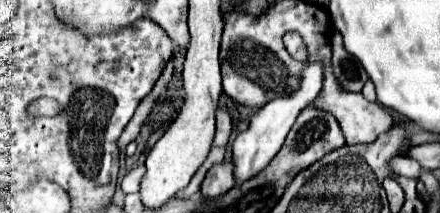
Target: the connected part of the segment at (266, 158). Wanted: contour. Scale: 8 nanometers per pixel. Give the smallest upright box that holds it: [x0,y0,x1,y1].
[233,61,323,185]

